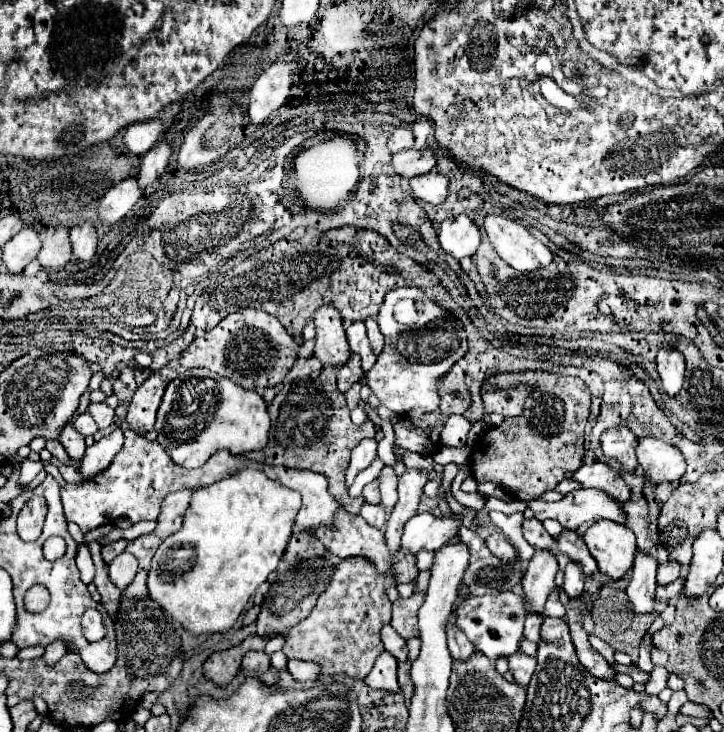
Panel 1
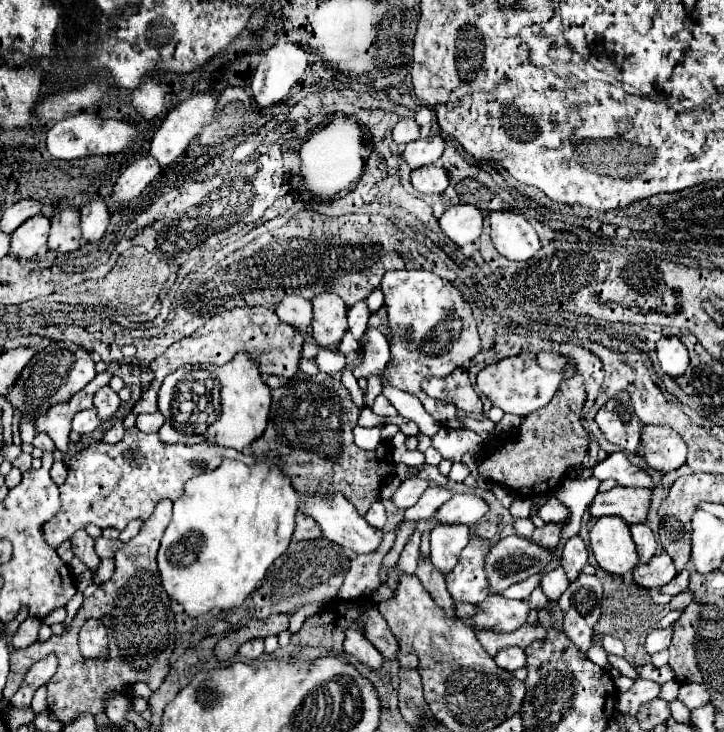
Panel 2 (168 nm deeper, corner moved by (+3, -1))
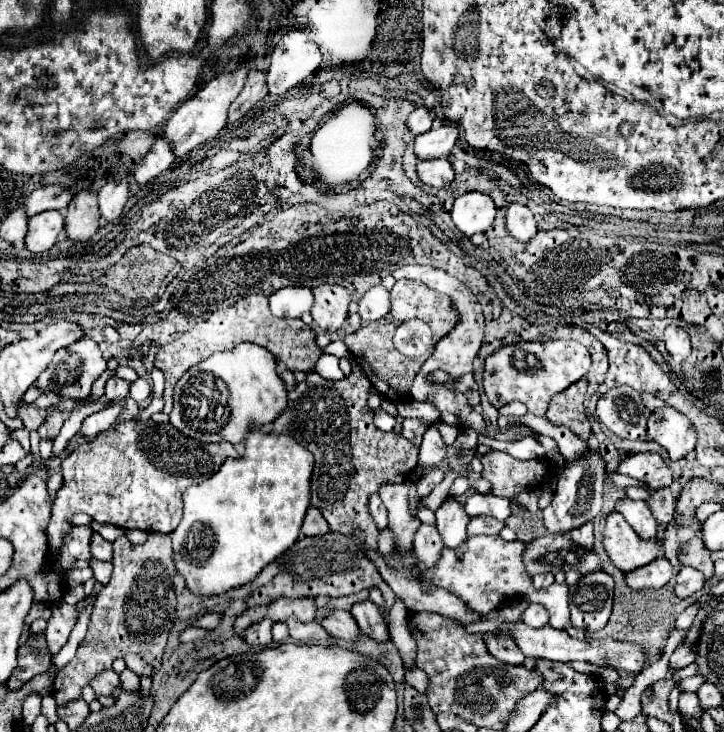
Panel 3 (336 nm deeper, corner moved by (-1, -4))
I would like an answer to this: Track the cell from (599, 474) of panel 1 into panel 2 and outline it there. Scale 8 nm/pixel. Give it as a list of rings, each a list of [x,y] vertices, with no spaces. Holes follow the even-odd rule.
[[[623,451],[611,453],[605,461],[597,463],[593,467],[593,477],[597,477],[599,481],[615,479],[623,487],[649,487],[649,489],[655,487],[651,475],[641,467],[633,465]]]

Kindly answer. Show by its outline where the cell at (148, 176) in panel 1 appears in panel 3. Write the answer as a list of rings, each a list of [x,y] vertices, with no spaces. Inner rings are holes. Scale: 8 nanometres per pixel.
[[[239,68],[235,72],[221,74],[175,110],[175,114],[167,120],[165,130],[163,130],[163,138],[171,144],[171,150],[175,156],[179,156],[179,158],[187,156],[195,146],[199,146],[207,140],[213,140],[223,130],[223,126],[227,122],[227,110],[229,110],[231,102],[237,98],[237,94],[241,92],[245,78],[247,78],[247,68]]]

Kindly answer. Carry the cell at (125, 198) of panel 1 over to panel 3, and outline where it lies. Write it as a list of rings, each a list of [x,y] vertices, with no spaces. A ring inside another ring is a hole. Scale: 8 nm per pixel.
[[[159,138],[151,146],[151,150],[147,152],[147,156],[137,164],[137,168],[133,172],[135,184],[137,186],[145,186],[149,180],[153,180],[163,170],[167,170],[173,162],[175,162],[175,156],[171,154],[171,148],[167,146],[167,142],[163,142],[163,138]]]

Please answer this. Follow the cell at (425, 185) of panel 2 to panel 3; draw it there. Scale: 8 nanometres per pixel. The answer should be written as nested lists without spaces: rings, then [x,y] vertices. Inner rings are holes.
[[[443,158],[443,160],[419,162],[417,164],[417,176],[423,184],[427,184],[431,188],[447,188],[453,182],[455,172],[453,172],[449,160]]]

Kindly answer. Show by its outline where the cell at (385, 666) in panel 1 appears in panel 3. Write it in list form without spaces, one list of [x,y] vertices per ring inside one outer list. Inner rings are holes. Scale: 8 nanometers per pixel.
[[[333,610],[331,614],[327,614],[321,622],[321,626],[333,636],[333,638],[343,638],[343,640],[357,640],[361,636],[361,630],[355,622],[355,618],[351,616],[351,612],[343,612],[343,610]]]

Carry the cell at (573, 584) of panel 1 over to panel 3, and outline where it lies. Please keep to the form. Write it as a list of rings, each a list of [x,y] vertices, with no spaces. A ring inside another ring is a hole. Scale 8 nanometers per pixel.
[[[589,522],[589,524],[583,524],[579,530],[573,530],[569,536],[571,536],[571,540],[573,540],[577,546],[581,546],[581,548],[585,548],[585,550],[591,550],[591,548],[593,548],[595,536],[593,536],[593,524],[591,524],[591,522]]]

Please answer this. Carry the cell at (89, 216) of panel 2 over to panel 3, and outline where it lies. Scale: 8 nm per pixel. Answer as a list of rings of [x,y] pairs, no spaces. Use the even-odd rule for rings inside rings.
[[[123,180],[123,182],[107,182],[99,194],[99,212],[101,212],[101,220],[107,224],[107,222],[113,222],[119,218],[127,198],[129,198],[129,184]]]

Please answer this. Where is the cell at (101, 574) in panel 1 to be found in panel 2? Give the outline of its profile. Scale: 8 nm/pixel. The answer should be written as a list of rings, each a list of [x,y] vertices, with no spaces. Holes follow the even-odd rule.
[[[77,531],[73,537],[71,537],[71,549],[75,553],[75,557],[79,557],[81,561],[85,561],[91,569],[97,569],[99,565],[99,557],[93,549],[93,539],[83,531]]]

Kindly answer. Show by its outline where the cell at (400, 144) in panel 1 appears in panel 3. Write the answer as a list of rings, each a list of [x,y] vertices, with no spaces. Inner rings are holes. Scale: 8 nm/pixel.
[[[415,108],[407,118],[407,128],[415,136],[429,132],[431,124],[433,124],[433,116],[425,108]]]

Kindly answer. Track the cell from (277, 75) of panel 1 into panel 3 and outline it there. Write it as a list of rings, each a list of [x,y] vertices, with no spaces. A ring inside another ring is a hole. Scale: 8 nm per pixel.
[[[293,30],[281,38],[277,48],[271,54],[271,66],[267,70],[267,86],[269,94],[287,94],[287,90],[295,90],[295,86],[307,86],[309,78],[319,70],[319,48],[301,30]]]

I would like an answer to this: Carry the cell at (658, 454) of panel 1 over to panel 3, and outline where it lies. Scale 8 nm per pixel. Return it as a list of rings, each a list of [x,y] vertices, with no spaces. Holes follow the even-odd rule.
[[[663,408],[653,412],[647,422],[647,428],[647,438],[667,450],[669,460],[673,462],[685,458],[695,448],[695,430],[691,422],[677,410]]]

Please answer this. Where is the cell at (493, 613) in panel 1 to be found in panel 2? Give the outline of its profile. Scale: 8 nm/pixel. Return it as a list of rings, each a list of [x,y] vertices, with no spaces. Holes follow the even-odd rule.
[[[491,593],[483,603],[479,603],[479,613],[473,617],[473,621],[483,629],[511,633],[527,621],[527,615],[527,601],[513,601]]]

